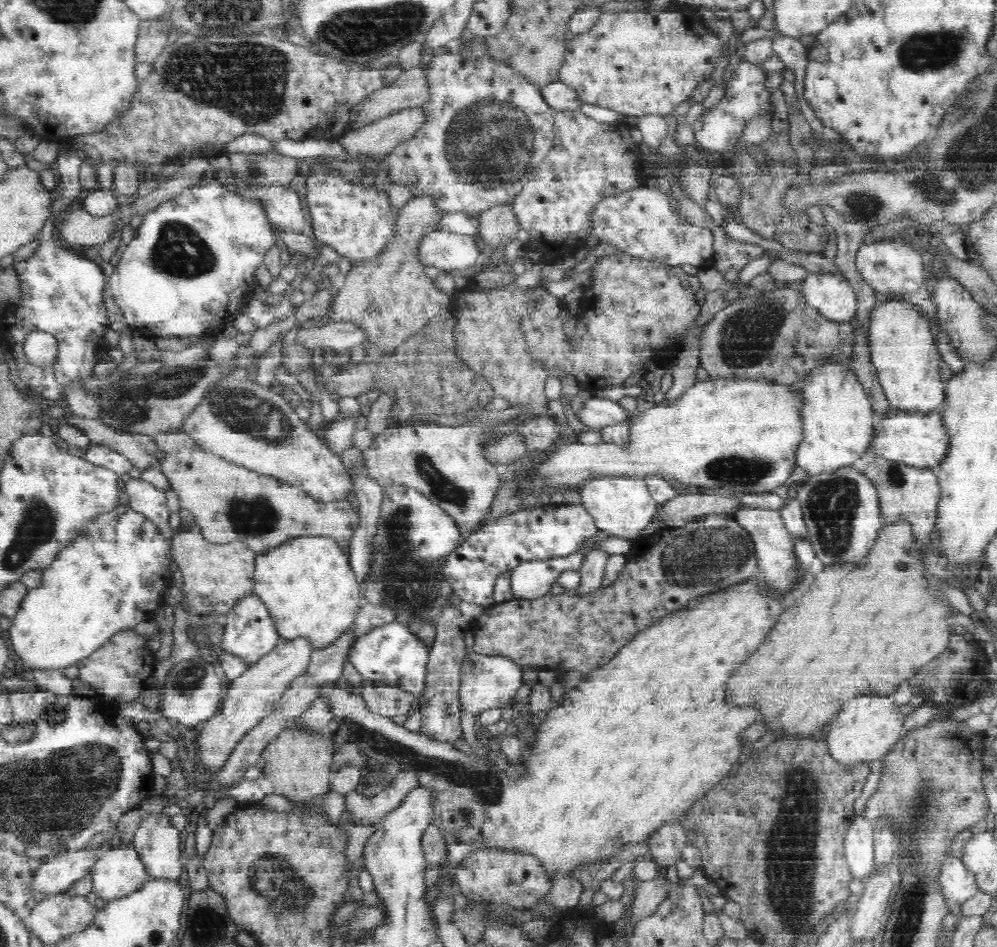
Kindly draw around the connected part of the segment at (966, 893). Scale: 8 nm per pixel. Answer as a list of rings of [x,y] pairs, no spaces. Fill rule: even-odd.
[[[953,856],[944,862],[940,883],[944,887],[944,895],[951,902],[963,903],[981,891],[972,869],[962,859]]]

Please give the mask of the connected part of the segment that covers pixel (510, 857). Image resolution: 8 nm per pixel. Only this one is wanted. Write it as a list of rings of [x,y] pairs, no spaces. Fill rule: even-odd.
[[[490,849],[476,850],[463,859],[458,864],[456,880],[468,900],[486,897],[494,901],[508,901],[520,907],[520,910],[534,908],[550,886],[550,881],[545,880],[543,870],[537,866],[535,858]]]

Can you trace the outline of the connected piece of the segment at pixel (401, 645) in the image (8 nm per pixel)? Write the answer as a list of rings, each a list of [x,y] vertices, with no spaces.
[[[396,620],[368,632],[362,636],[350,653],[353,666],[363,676],[365,682],[400,687],[418,696],[423,687],[424,675],[430,648],[426,648],[409,629],[400,626]]]

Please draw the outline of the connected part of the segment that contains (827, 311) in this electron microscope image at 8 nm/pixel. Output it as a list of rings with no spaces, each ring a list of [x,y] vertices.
[[[811,273],[798,289],[810,306],[832,322],[850,323],[855,317],[857,300],[846,279]]]

